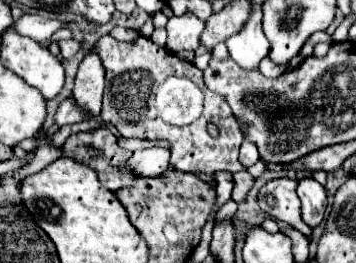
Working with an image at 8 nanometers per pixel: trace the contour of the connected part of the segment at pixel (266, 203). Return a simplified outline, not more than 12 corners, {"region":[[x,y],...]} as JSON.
{"region":[[270,179],[258,191],[268,217],[310,233],[300,217],[296,181]]}

